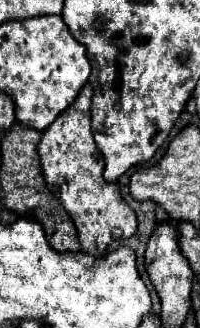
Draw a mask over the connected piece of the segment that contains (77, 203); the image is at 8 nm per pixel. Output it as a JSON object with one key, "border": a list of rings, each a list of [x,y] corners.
{"border":[[[85,84],[75,102],[65,108],[55,122],[45,128],[37,146],[41,170],[49,190],[59,198],[77,228],[77,240],[85,254],[103,256],[107,246],[117,238],[129,238],[137,232],[137,216],[131,206],[121,198],[115,182],[103,180],[103,156],[99,154],[91,134],[91,84]]]}

